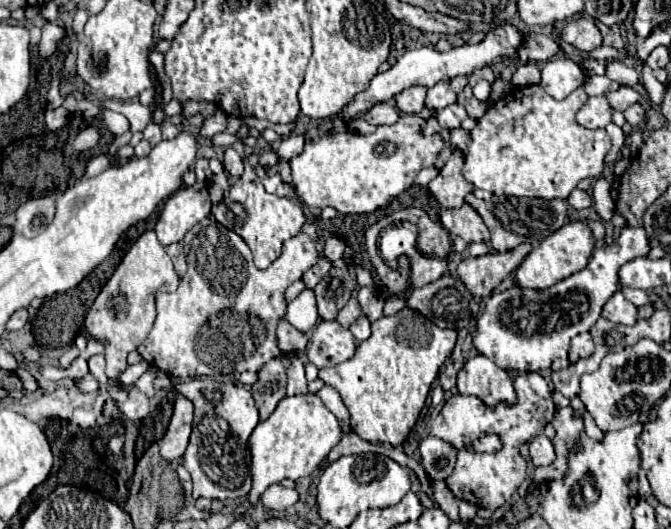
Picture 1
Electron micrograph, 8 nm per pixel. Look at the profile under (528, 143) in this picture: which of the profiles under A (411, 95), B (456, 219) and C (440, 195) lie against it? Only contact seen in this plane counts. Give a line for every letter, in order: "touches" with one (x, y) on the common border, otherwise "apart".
A: apart
B: apart
C: touches (463, 175)

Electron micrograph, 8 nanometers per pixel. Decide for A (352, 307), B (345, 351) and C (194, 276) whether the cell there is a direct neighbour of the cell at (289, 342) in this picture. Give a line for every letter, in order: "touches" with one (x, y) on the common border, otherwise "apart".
A: apart
B: touches (306, 344)
C: touches (279, 345)

